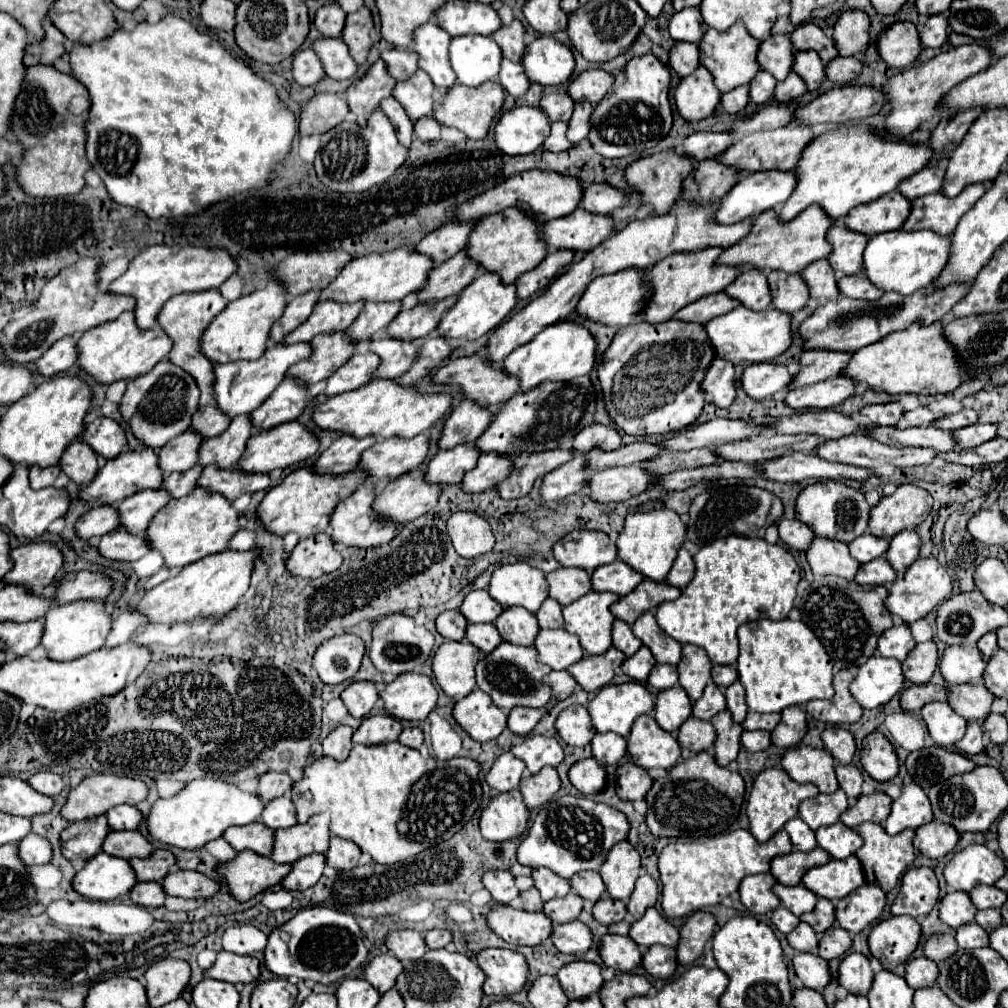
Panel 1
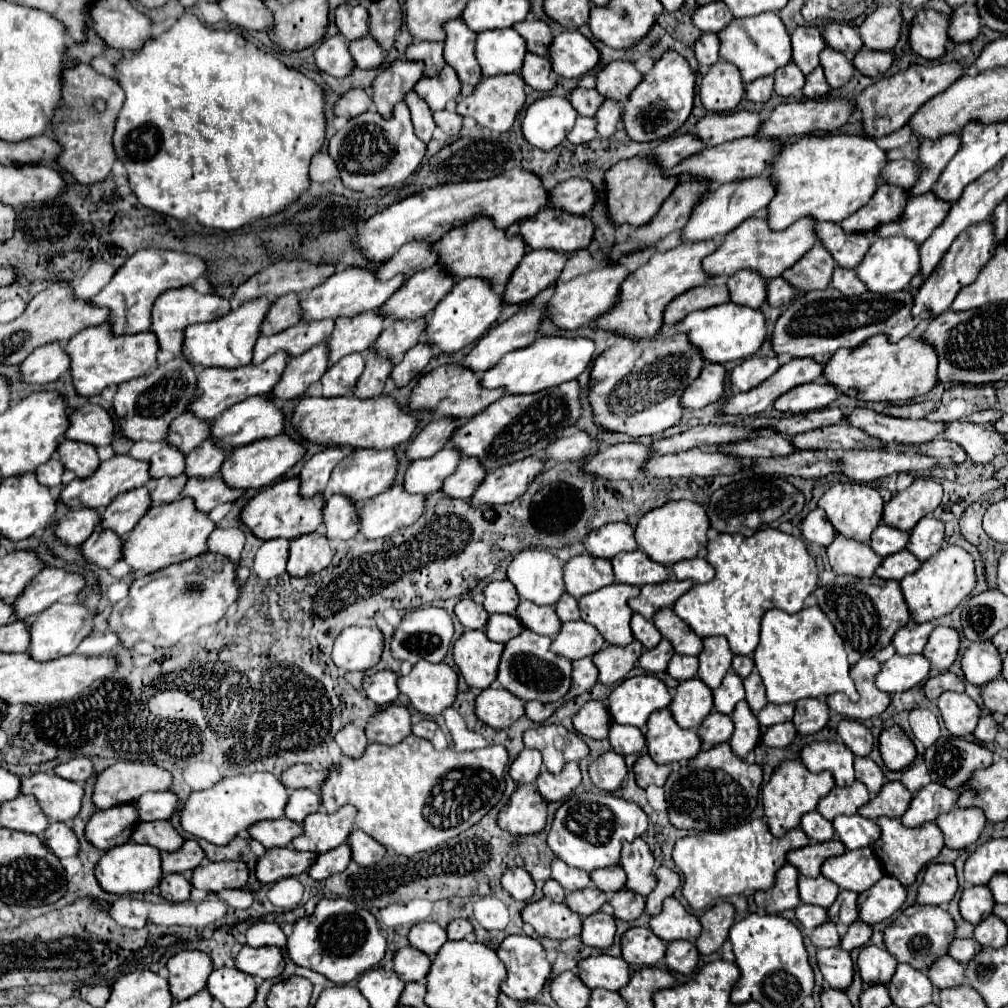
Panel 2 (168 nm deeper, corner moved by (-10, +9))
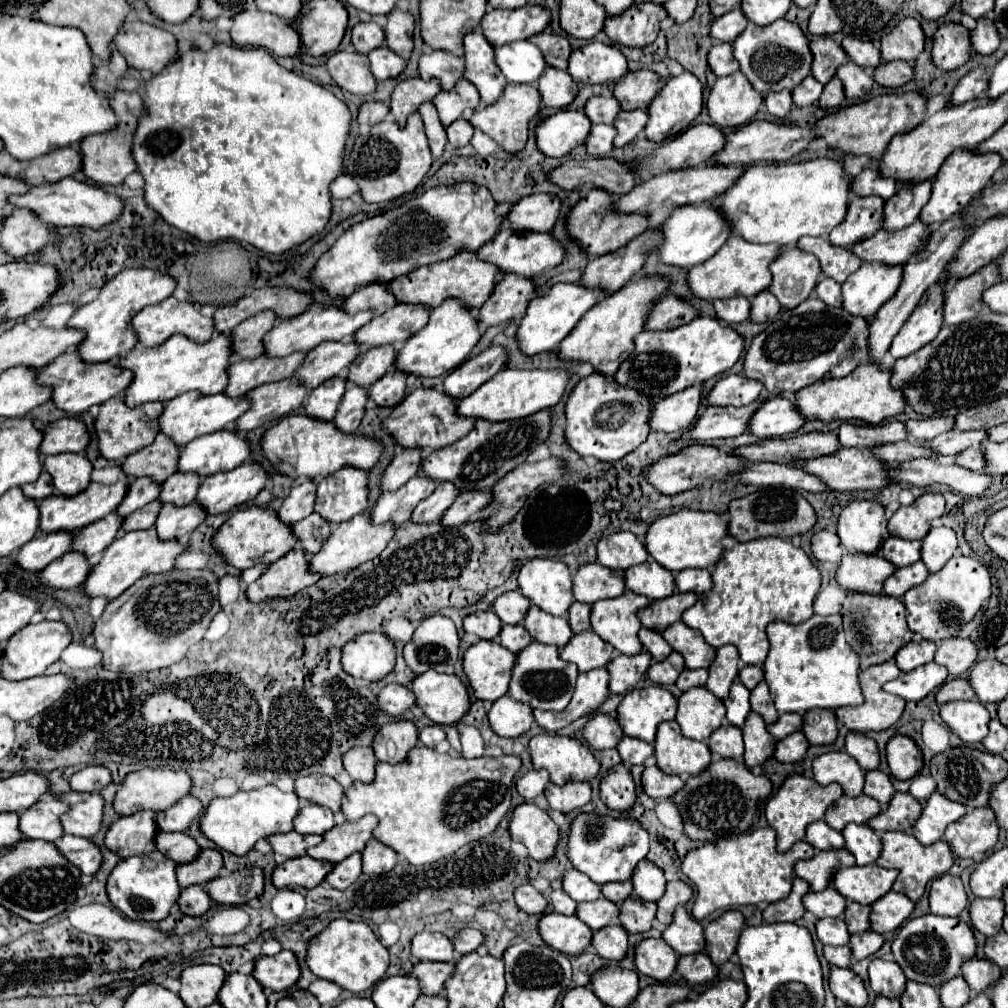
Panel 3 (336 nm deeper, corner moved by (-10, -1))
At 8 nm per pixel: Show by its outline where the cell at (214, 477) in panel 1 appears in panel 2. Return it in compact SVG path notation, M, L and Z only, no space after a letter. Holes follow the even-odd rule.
M214 476L214 478L190 478L182 490L182 496L194 498L198 510L210 512L218 504L238 500L244 492L246 490L226 486L226 482L222 482L222 476Z

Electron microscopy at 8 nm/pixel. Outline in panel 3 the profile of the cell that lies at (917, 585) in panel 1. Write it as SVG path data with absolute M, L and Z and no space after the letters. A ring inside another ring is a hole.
M954 556L940 572L930 574L926 582L910 588L904 594L904 604L908 610L908 626L918 632L924 640L940 642L958 636L962 624L970 622L976 612L992 594L992 582L988 570L968 556Z

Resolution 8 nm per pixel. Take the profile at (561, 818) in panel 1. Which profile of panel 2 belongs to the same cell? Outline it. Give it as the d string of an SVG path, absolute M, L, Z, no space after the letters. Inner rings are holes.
M576 792L556 810L546 840L556 858L564 860L568 866L592 872L596 868L618 864L622 844L642 836L646 828L648 818L644 810L638 808L634 802L608 792Z

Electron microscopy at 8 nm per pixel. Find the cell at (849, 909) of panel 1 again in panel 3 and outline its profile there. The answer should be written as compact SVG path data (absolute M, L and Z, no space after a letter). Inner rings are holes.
M892 890L886 896L882 896L878 904L872 904L872 930L878 934L890 934L912 914L912 910L914 902L908 896L902 896Z

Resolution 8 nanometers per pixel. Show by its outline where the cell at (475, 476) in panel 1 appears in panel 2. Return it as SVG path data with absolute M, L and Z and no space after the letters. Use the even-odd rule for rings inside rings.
M462 458L458 472L446 478L442 492L446 492L452 498L470 498L470 494L474 494L482 478L486 478L486 472L482 470L482 466L478 466L474 458Z

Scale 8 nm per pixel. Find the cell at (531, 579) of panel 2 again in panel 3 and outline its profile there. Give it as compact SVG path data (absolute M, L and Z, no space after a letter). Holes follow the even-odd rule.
M534 558L518 574L522 594L552 616L566 616L574 602L572 574L560 560Z

